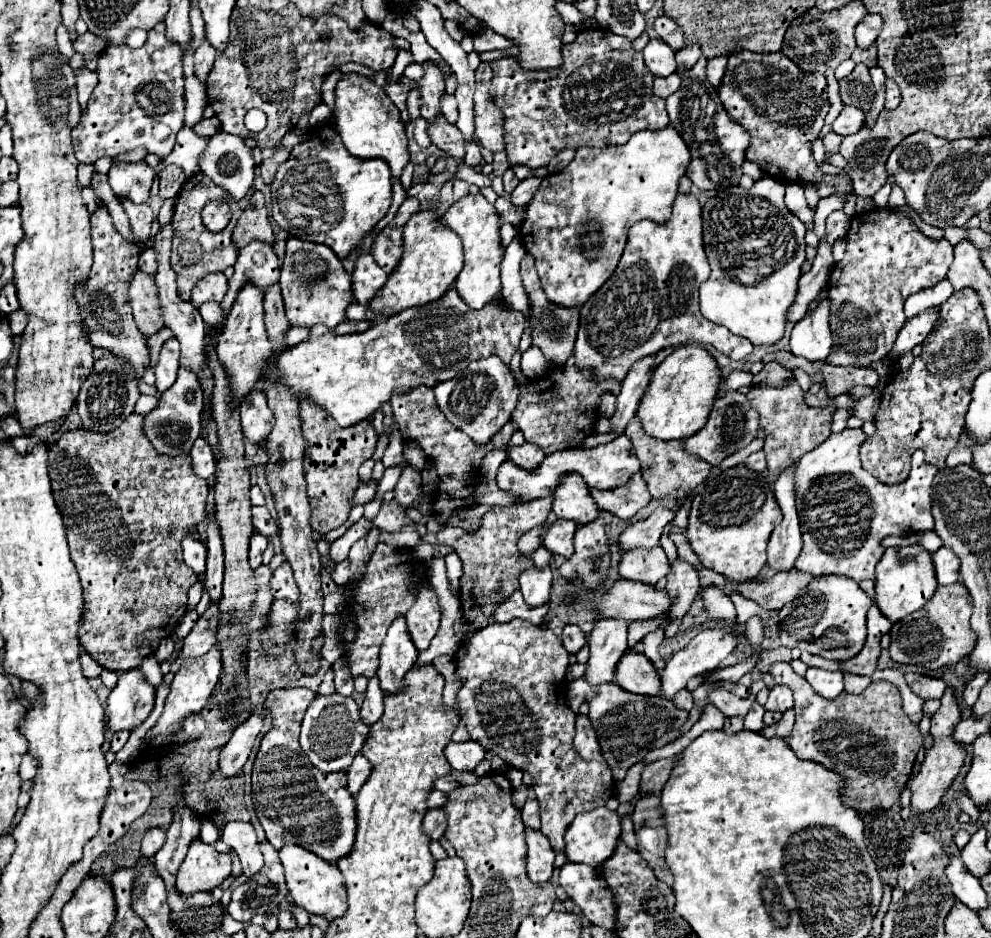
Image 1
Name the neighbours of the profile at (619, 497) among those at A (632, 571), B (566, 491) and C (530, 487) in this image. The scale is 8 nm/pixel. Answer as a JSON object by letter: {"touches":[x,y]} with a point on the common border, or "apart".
{"A":"apart","B":{"touches":[594,500]},"C":{"touches":[618,487]}}

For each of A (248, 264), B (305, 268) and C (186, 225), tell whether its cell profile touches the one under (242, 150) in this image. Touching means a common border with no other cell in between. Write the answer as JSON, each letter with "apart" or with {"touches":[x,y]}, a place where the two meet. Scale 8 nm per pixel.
{"A":"apart","B":"apart","C":{"touches":[223,189]}}

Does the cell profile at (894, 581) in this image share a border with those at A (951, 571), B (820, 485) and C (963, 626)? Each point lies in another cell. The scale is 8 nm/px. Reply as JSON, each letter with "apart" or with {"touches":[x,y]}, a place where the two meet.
{"A":{"touches":[934,571]},"B":{"touches":[877,563]},"C":{"touches":[919,608]}}

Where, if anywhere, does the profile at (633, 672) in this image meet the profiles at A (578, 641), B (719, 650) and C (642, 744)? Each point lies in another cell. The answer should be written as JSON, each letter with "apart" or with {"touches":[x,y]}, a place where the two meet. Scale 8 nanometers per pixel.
{"A":"apart","B":{"touches":[658,681]},"C":{"touches":[632,691]}}

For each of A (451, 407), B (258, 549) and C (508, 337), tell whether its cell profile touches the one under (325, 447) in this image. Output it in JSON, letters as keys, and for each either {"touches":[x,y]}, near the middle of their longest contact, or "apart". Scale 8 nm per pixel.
{"A":"apart","B":"apart","C":{"touches":[330,415]}}

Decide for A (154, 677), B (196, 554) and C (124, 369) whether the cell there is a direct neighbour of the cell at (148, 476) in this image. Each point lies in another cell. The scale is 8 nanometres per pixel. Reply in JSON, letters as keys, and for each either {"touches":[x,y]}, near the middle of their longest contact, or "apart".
{"A":{"touches":[141,659]},"B":{"touches":[183,558]},"C":{"touches":[107,431]}}

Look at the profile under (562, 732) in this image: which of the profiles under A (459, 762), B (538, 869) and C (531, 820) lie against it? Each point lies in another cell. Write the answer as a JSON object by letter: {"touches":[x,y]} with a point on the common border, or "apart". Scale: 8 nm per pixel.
{"A":{"touches":[480,744]},"B":{"touches":[547,839]},"C":{"touches":[539,809]}}

